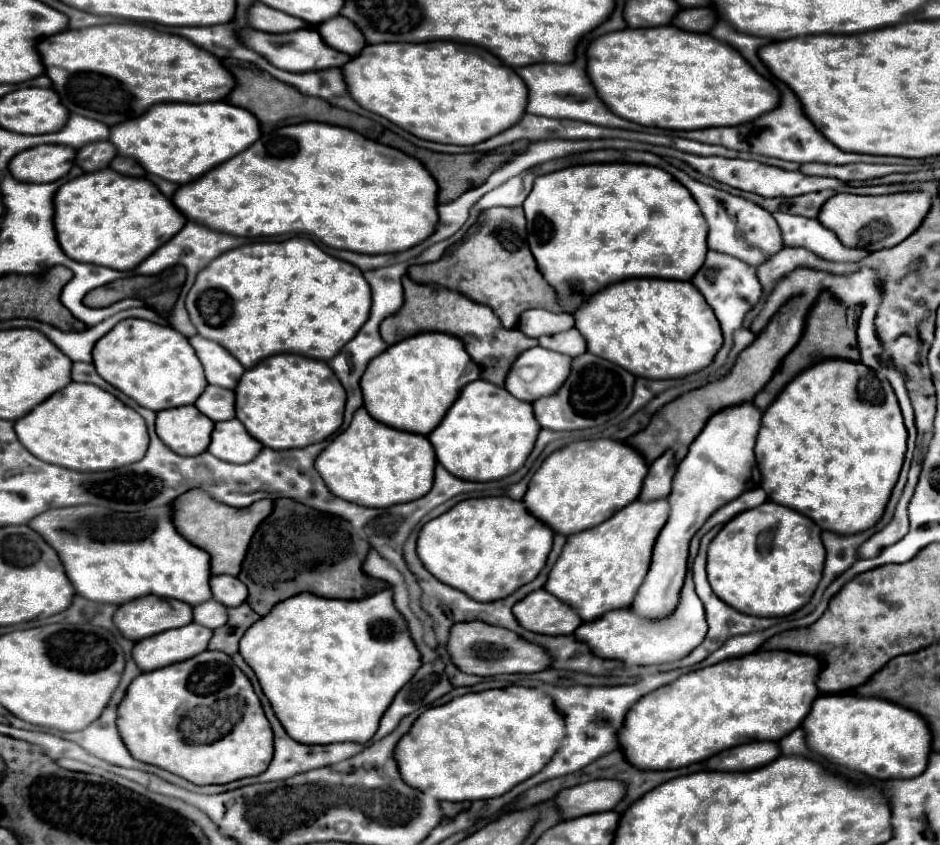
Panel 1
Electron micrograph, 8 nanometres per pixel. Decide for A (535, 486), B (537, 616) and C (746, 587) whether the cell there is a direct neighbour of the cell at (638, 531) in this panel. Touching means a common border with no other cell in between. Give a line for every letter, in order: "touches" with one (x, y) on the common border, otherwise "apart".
A: touches (605, 520)
B: touches (564, 601)
C: apart

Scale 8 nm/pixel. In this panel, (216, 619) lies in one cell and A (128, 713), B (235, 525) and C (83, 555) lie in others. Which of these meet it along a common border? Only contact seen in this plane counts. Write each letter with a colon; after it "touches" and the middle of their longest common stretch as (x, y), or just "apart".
A: apart
B: apart
C: touches (202, 601)

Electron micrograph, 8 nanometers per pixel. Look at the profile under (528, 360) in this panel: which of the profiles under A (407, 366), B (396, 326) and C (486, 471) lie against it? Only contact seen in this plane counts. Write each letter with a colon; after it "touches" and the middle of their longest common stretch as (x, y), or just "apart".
A: apart
B: touches (515, 360)
C: touches (515, 396)

